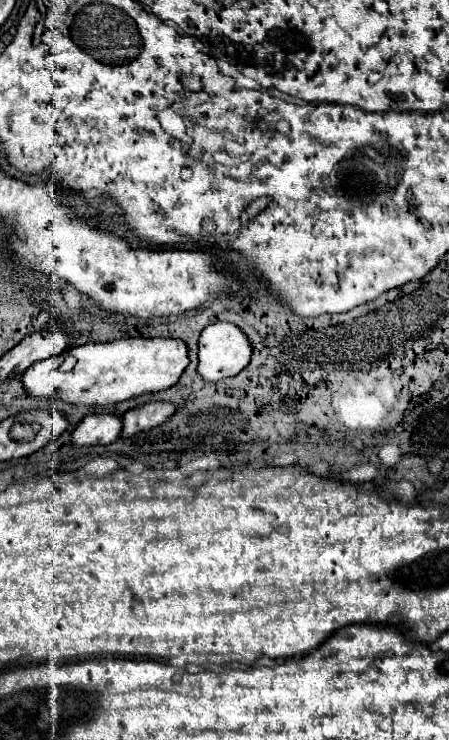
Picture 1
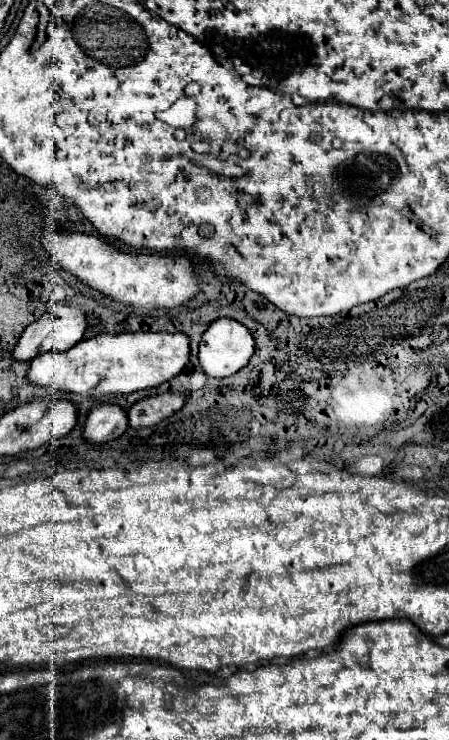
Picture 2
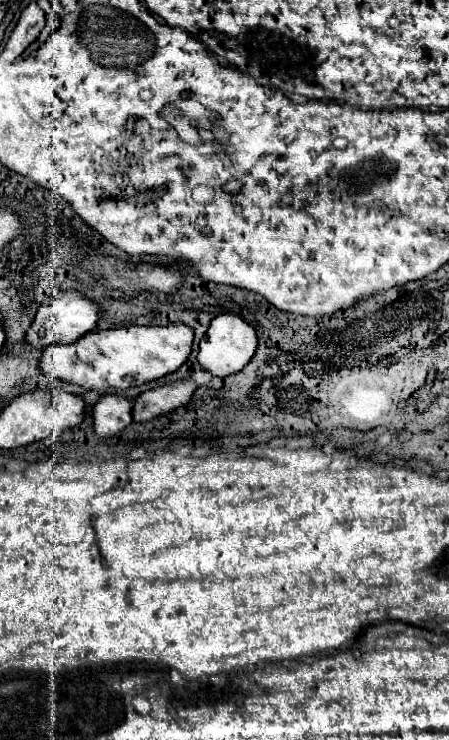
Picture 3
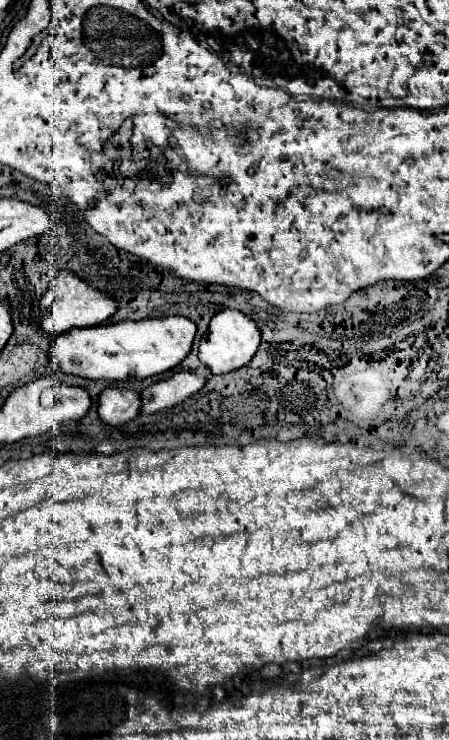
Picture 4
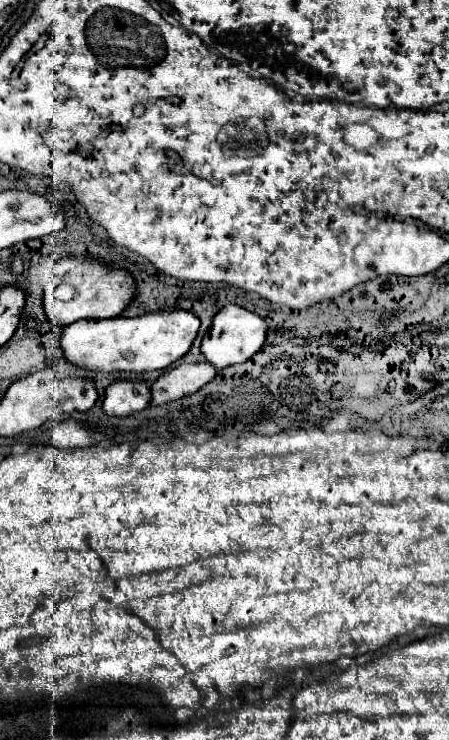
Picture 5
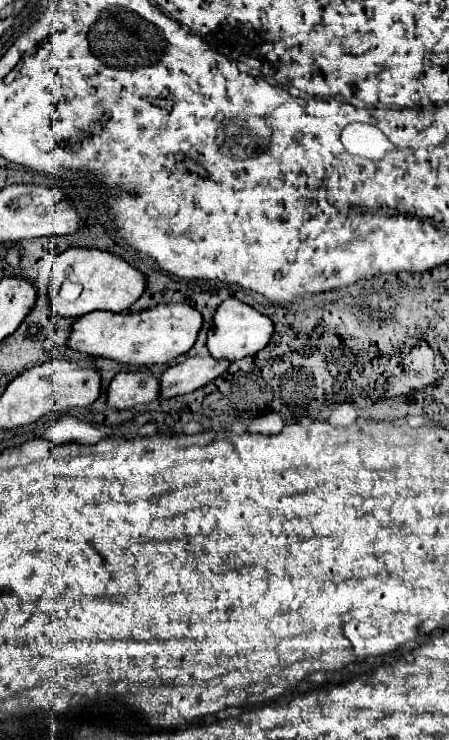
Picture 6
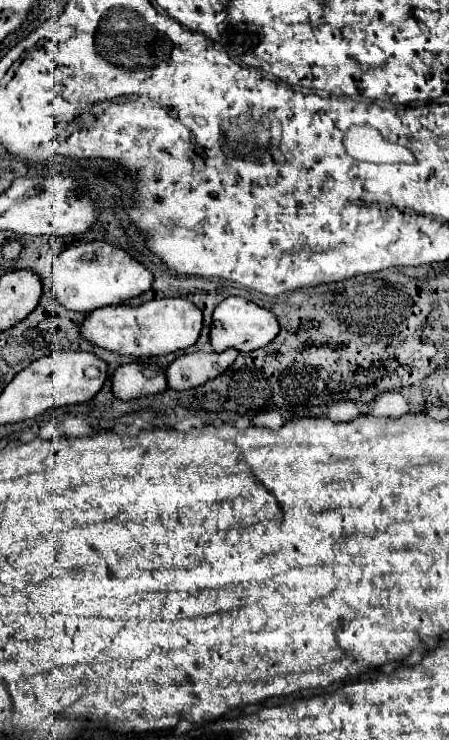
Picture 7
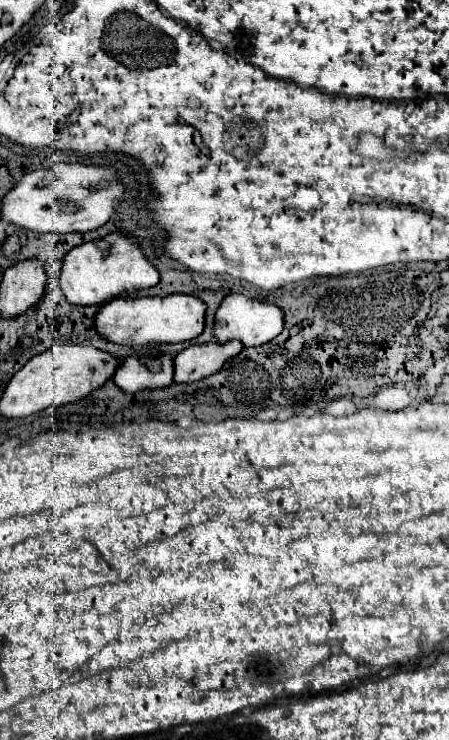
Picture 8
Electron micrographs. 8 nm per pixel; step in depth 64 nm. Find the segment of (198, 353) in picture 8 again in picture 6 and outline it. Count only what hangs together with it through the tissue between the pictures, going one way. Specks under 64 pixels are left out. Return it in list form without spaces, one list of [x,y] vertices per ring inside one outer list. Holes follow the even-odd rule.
[[[194,356],[170,366],[160,378],[160,396],[174,398],[180,394],[194,392],[204,384],[218,378],[228,368],[228,362],[212,360],[210,356]]]

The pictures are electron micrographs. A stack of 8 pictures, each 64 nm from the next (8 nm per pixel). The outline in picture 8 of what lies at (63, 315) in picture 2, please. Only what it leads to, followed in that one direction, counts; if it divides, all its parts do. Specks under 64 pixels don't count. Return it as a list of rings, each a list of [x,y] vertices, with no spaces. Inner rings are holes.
[[[108,234],[102,240],[92,240],[72,248],[62,258],[58,286],[64,298],[76,306],[94,306],[110,302],[118,296],[152,288],[160,280],[158,270],[144,258],[142,250],[120,234]]]

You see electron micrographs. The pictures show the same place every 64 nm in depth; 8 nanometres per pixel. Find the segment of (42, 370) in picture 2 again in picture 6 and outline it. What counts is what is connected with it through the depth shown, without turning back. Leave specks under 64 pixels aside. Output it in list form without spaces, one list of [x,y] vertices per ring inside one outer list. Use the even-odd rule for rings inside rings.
[[[160,304],[142,312],[90,312],[88,316],[80,316],[70,330],[68,336],[68,348],[92,356],[92,358],[106,358],[130,366],[152,366],[152,364],[168,364],[170,360],[186,354],[200,332],[202,326],[202,316],[188,304]]]

